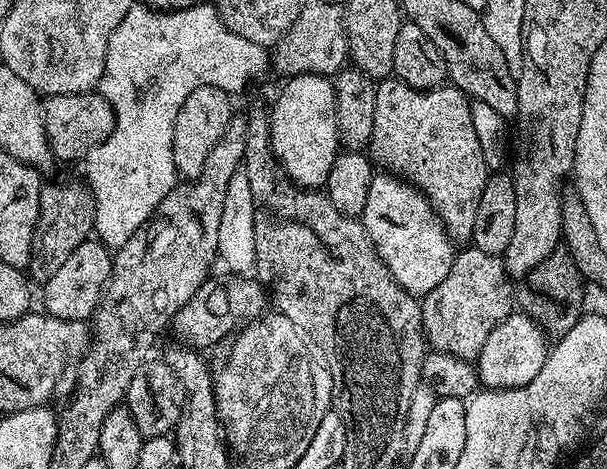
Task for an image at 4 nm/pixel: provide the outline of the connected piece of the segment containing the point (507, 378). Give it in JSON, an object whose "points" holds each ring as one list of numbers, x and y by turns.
{"points":[[513,312,490,332,482,352,474,360,476,372,480,376,480,386,490,390,513,390,522,388,542,372,550,349,549,339,540,325,522,312]]}

